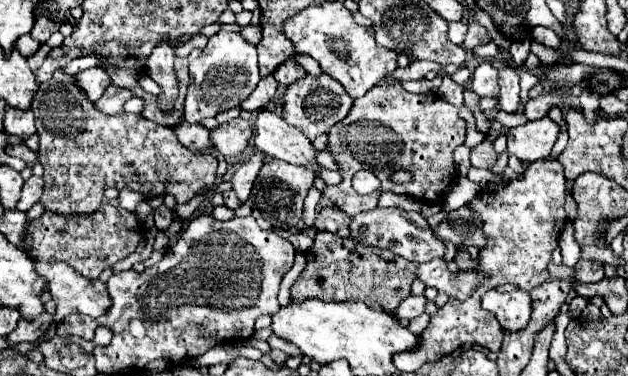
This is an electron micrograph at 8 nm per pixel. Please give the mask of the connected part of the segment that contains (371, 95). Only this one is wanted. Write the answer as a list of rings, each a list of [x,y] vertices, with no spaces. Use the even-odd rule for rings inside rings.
[[[380,79],[364,97],[356,99],[348,115],[330,131],[326,133],[328,145],[326,151],[330,151],[338,163],[338,171],[342,175],[342,181],[338,185],[326,185],[322,195],[334,203],[338,209],[348,213],[350,217],[360,213],[360,209],[374,209],[378,205],[378,199],[382,191],[394,191],[394,193],[404,193],[412,195],[418,199],[426,201],[438,201],[446,191],[450,189],[456,167],[452,159],[452,151],[464,143],[466,137],[466,121],[458,115],[458,109],[444,101],[436,93],[408,93],[400,81],[386,81]],[[374,141],[398,141],[402,143],[402,153],[394,161],[386,165],[376,165],[372,167],[372,155],[378,151],[372,147]],[[360,169],[370,169],[374,175],[380,179],[381,187],[379,192],[370,195],[359,195],[350,181],[352,175]],[[396,171],[408,171],[412,173],[412,181],[406,185],[394,185],[390,179],[392,173]]]

